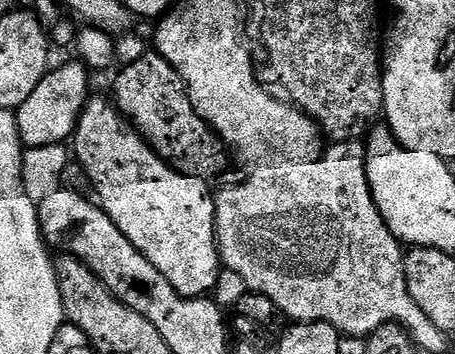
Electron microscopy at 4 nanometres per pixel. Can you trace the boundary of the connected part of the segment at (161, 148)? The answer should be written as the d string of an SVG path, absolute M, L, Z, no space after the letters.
M149 51L149 53L142 54L141 57L134 58L117 75L116 82L112 85L112 93L116 108L135 126L140 136L152 146L152 150L162 160L167 161L172 168L177 169L180 173L188 174L189 177L208 179L208 176L223 163L224 153L226 154L224 142L216 134L215 129L202 119L202 115L198 115L198 111L188 97L188 87L180 78L179 71L161 53Z

